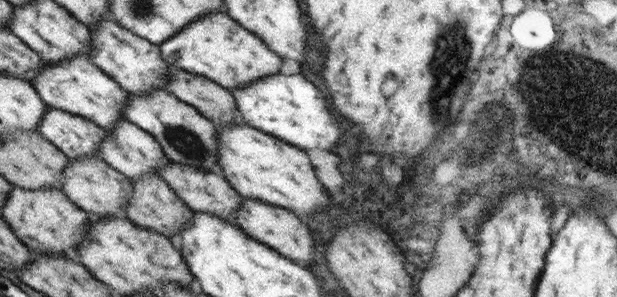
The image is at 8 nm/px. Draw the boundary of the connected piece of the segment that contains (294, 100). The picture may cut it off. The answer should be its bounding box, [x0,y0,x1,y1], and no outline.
[232,73,344,152]

